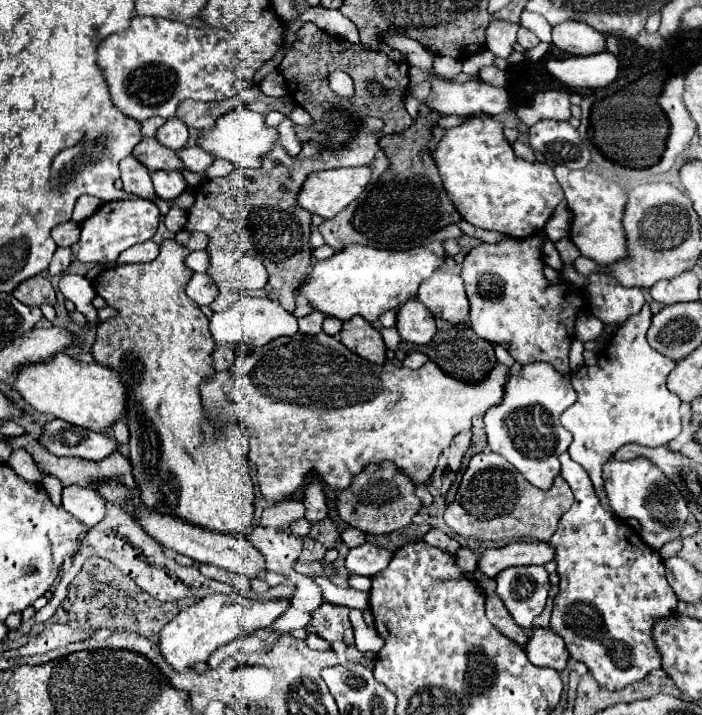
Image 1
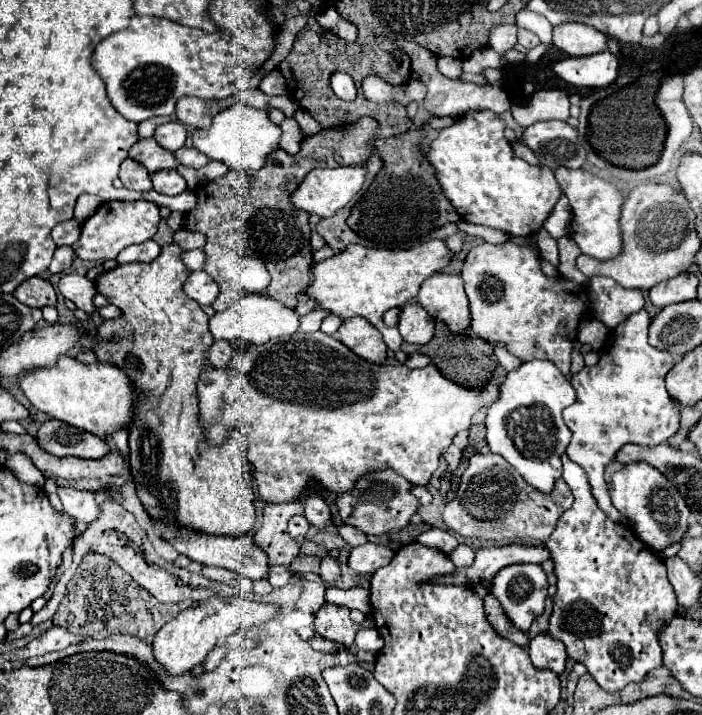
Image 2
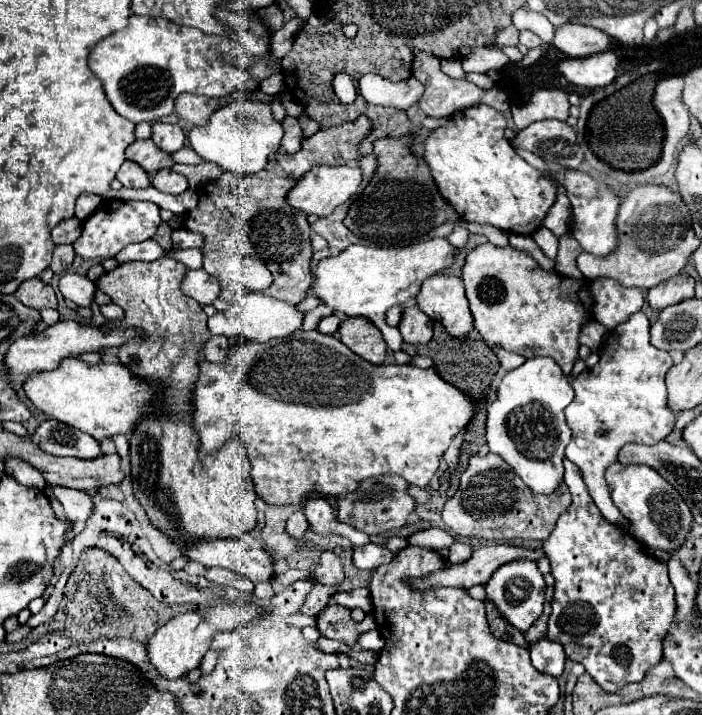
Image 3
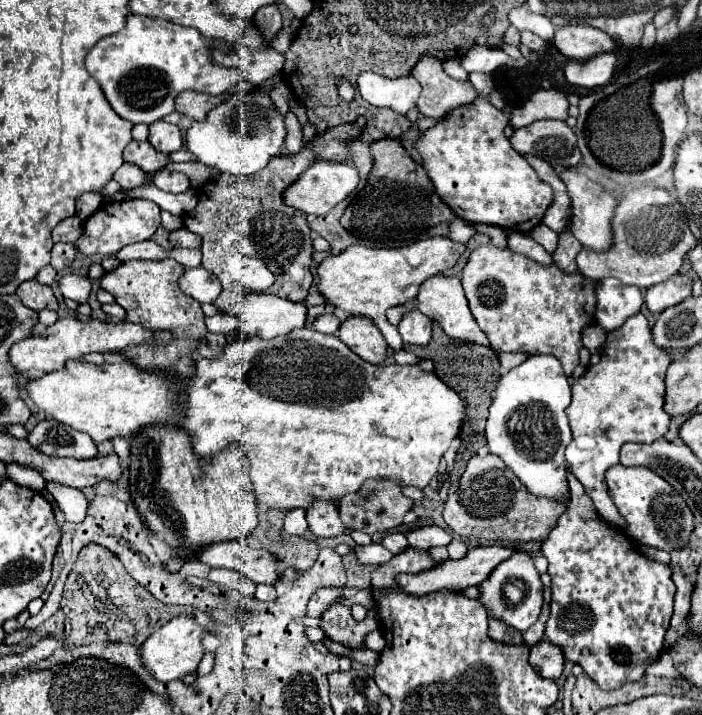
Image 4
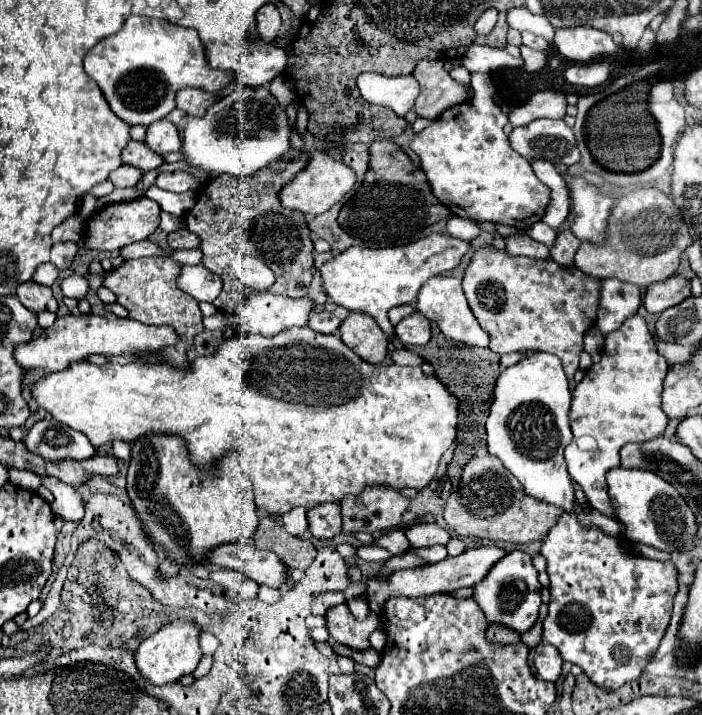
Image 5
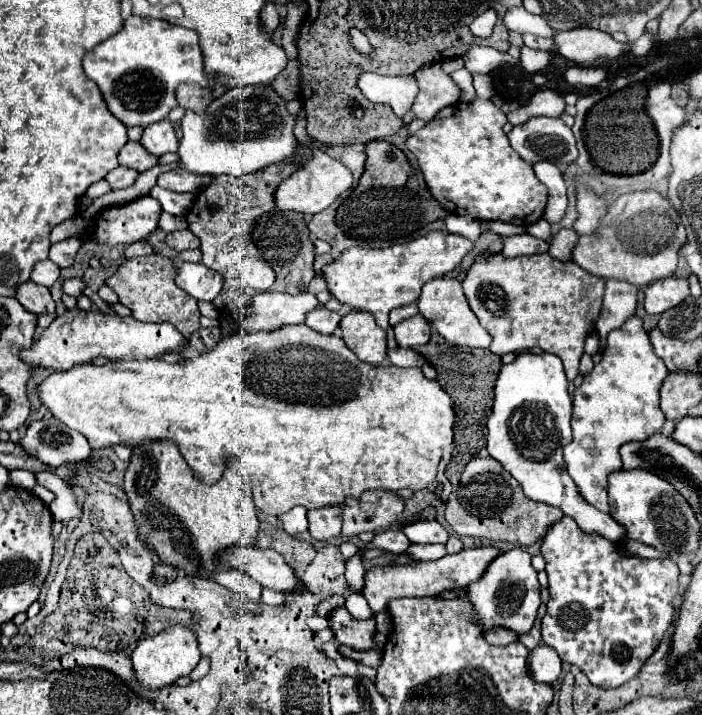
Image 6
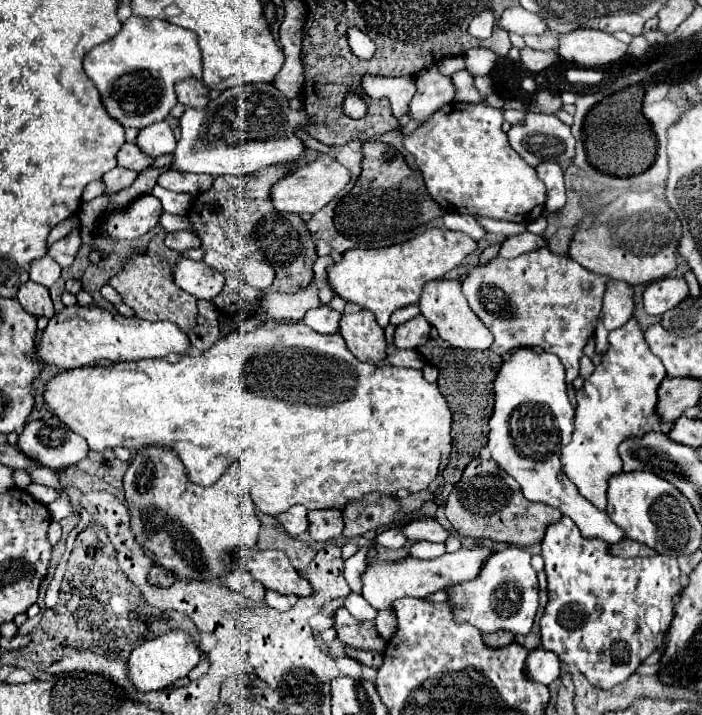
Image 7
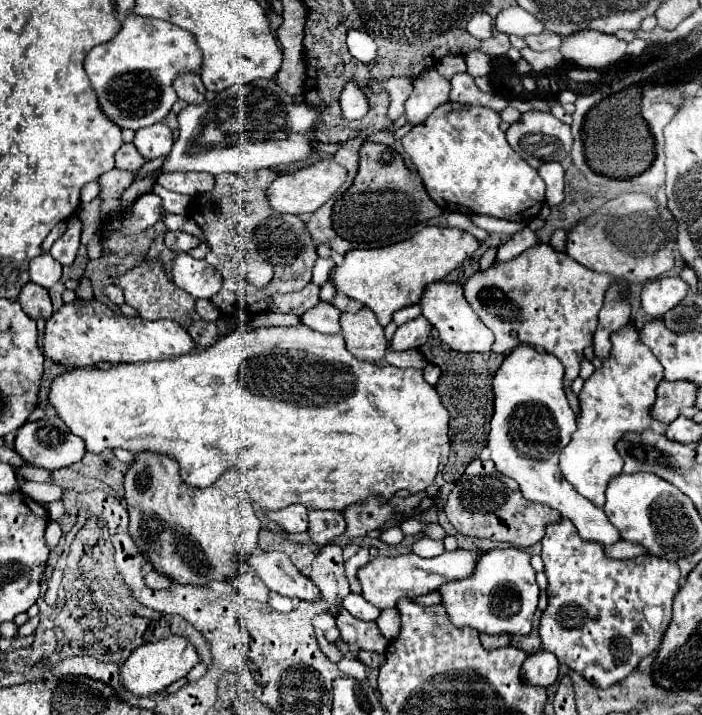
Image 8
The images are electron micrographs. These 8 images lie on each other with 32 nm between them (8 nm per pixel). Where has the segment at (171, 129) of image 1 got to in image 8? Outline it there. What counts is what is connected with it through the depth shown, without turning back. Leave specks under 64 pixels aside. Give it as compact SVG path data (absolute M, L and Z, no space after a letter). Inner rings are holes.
M164 122L152 124L148 128L140 128L134 136L134 146L148 160L168 156L172 152L172 146L174 146L172 130Z

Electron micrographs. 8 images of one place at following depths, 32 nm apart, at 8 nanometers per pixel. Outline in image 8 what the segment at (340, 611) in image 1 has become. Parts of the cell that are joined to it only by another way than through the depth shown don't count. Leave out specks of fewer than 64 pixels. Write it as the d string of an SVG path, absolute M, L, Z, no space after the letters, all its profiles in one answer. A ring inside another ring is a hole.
M342 610L336 616L336 626L340 630L340 640L358 650L374 650L382 654L388 648L388 640L380 634L376 622L360 622Z

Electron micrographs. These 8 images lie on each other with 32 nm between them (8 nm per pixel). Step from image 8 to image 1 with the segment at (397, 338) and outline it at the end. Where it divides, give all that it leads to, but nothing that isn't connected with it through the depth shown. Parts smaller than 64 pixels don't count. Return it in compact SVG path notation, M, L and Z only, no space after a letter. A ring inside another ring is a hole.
M408 300L396 314L396 330L406 342L428 344L436 334L436 320L424 304Z

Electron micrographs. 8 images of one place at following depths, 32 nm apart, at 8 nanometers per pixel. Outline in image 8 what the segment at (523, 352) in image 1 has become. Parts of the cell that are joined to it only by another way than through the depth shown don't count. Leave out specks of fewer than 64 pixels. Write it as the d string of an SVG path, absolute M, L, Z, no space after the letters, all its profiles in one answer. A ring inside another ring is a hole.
M540 244L522 252L514 260L494 260L490 268L476 270L464 284L464 296L480 320L494 332L496 340L492 352L508 354L522 344L540 346L558 356L564 364L564 386L568 388L580 372L582 350L592 344L598 312L612 282L626 286L626 280L596 274L568 254L554 252L548 244Z

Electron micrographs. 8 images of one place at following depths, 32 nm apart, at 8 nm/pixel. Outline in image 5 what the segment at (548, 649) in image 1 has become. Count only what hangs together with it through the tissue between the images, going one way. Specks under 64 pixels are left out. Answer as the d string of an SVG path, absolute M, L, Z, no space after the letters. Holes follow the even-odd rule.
M540 644L540 646L532 648L532 650L530 650L530 666L534 668L534 672L536 672L536 676L538 676L540 680L556 682L556 680L560 678L560 672L562 672L562 656L560 656L560 652L558 652L556 648L552 648L552 650L554 650L554 656L552 656L548 662L534 662L538 648L552 648L552 646Z

